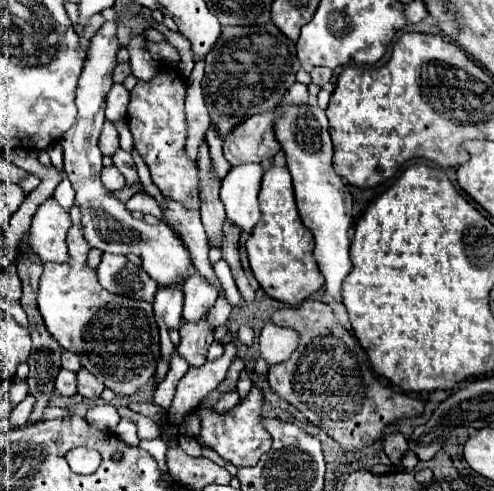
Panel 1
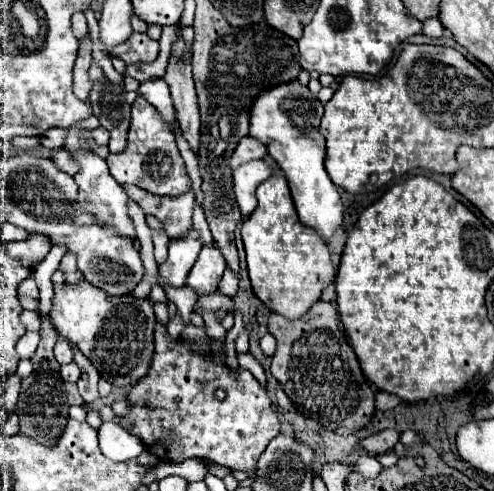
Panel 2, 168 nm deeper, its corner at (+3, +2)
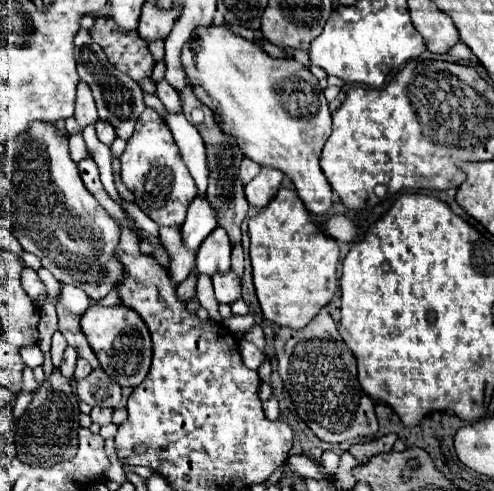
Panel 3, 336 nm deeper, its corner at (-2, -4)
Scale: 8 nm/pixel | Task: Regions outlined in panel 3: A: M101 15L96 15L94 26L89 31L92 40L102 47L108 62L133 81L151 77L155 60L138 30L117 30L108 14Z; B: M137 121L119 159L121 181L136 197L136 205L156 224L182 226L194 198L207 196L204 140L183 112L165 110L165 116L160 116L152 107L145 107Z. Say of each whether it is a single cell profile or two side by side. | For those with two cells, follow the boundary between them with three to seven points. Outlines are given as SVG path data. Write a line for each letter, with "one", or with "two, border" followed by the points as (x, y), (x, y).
A: one
B: two, border (163, 116), (172, 142), (193, 178), (197, 195)

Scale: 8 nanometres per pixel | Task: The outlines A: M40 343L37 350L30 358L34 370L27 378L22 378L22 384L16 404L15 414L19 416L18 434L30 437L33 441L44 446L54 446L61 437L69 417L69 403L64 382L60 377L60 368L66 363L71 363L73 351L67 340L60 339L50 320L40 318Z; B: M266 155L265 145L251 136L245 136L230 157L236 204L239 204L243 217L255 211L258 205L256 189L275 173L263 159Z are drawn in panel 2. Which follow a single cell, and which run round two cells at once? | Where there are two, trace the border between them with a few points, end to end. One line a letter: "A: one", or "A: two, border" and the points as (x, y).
A: two, border (59, 339), (54, 345), (53, 356), (62, 365)
B: two, border (262, 159), (257, 158), (244, 162), (233, 170)

